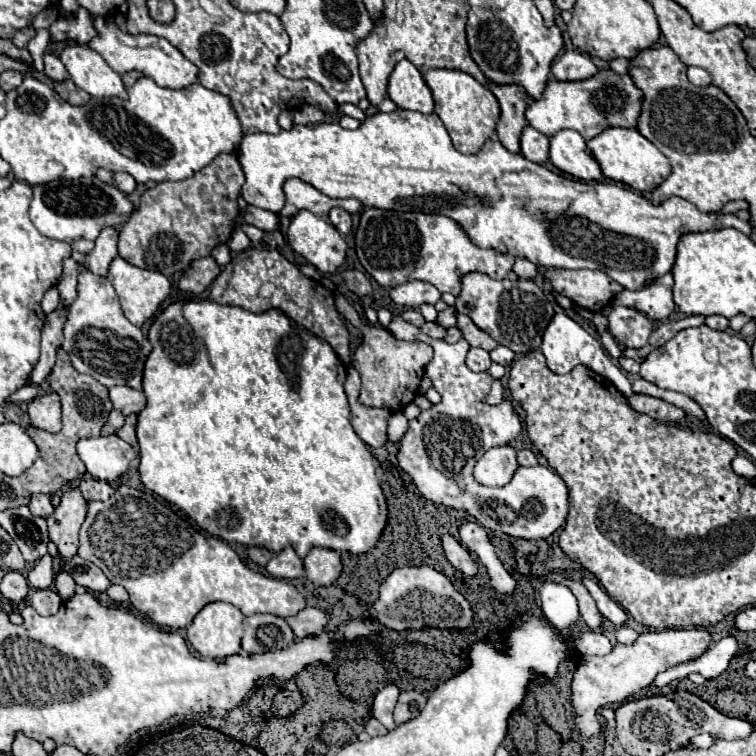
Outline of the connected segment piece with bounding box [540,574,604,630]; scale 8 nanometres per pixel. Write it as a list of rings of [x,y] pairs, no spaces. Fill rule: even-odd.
[[[548,574],[548,576],[540,578],[540,580],[554,580],[554,582],[564,582],[564,584],[568,584],[570,590],[574,592],[576,600],[578,600],[580,616],[582,616],[582,620],[586,622],[586,626],[588,626],[590,630],[598,630],[598,628],[602,626],[604,618],[602,618],[602,614],[598,612],[594,598],[590,596],[590,592],[586,590],[586,586],[584,586],[582,582],[576,582],[576,580],[568,578],[568,576],[564,576],[564,574]]]

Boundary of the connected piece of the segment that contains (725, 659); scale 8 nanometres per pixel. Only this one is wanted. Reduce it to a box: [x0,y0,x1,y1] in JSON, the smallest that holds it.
[652,636,738,688]

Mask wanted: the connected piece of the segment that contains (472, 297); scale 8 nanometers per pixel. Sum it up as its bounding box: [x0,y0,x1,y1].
[456,272,554,354]

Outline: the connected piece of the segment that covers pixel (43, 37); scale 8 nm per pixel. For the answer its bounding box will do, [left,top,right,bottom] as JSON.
[26,30,48,72]

